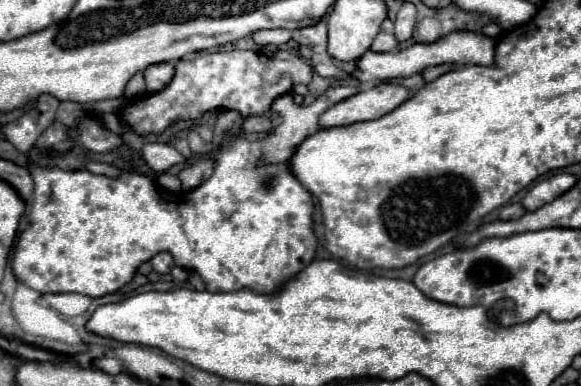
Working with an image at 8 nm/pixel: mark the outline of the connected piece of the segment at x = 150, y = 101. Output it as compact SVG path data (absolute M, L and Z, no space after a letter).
M251 50L215 54L203 52L195 60L179 60L179 64L175 66L175 76L167 84L167 88L157 94L133 98L123 108L121 118L137 134L159 134L175 118L199 118L203 112L217 108L239 110L243 116L265 114L277 96L291 92L295 84L309 84L311 76L311 66L307 66L299 56L283 50L277 50L271 58L267 54Z

